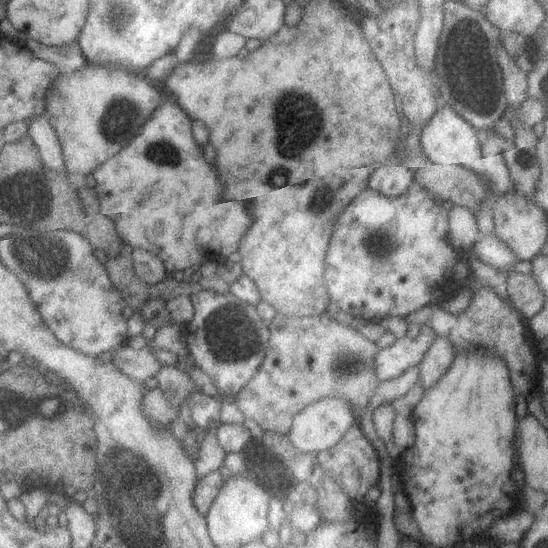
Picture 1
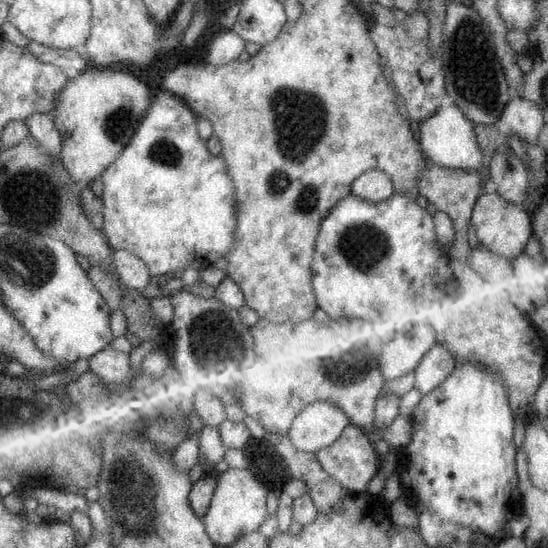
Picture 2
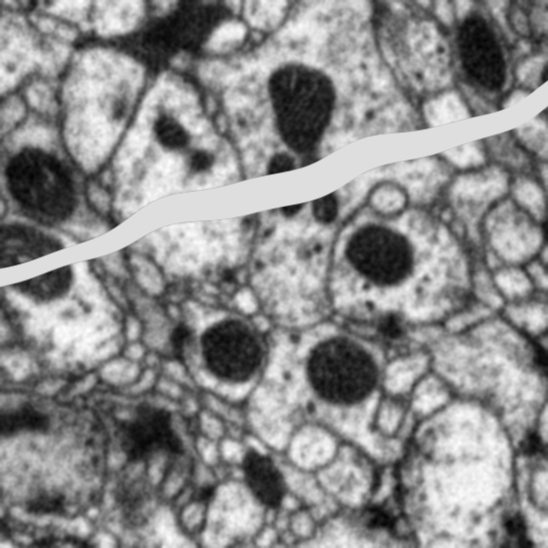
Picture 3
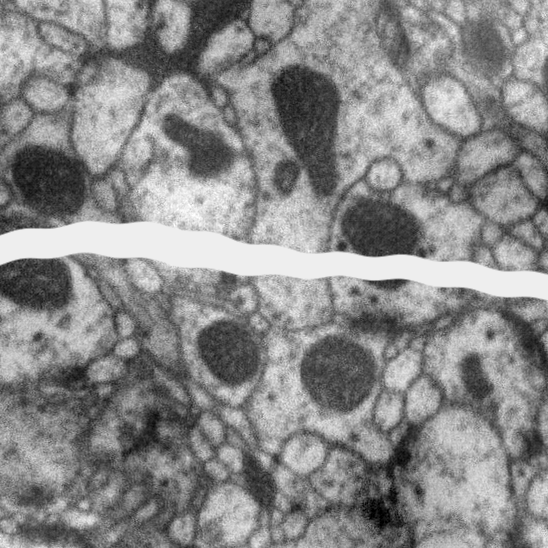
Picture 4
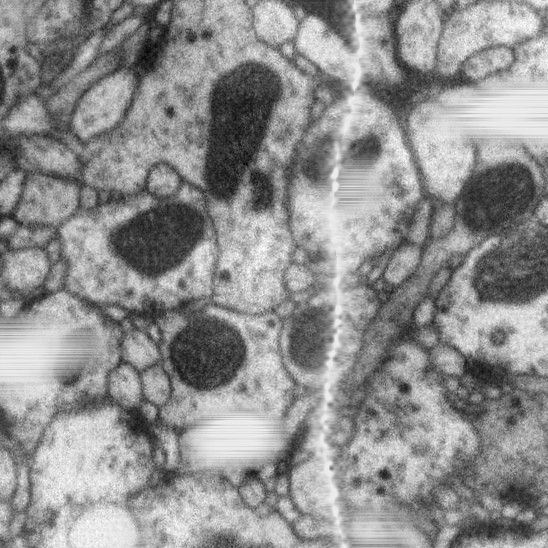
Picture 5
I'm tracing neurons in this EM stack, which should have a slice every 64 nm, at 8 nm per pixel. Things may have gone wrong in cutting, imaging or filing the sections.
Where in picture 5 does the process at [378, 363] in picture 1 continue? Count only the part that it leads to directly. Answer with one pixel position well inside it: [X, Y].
[137, 349]

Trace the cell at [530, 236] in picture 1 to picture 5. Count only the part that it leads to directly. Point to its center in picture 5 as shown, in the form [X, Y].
[46, 201]

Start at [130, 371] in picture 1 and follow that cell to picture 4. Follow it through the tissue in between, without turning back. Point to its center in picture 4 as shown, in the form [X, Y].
[109, 369]

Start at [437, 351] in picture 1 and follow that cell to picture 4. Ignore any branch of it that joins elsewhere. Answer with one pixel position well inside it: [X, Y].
[425, 398]

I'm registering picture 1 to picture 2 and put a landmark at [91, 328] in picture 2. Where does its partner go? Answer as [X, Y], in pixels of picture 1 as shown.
[110, 324]

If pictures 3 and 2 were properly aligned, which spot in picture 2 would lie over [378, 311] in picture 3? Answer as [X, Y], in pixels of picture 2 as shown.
[366, 306]

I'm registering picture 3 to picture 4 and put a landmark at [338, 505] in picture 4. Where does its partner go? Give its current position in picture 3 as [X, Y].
[346, 502]

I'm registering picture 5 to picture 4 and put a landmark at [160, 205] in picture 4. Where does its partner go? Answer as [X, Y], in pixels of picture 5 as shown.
[388, 231]

